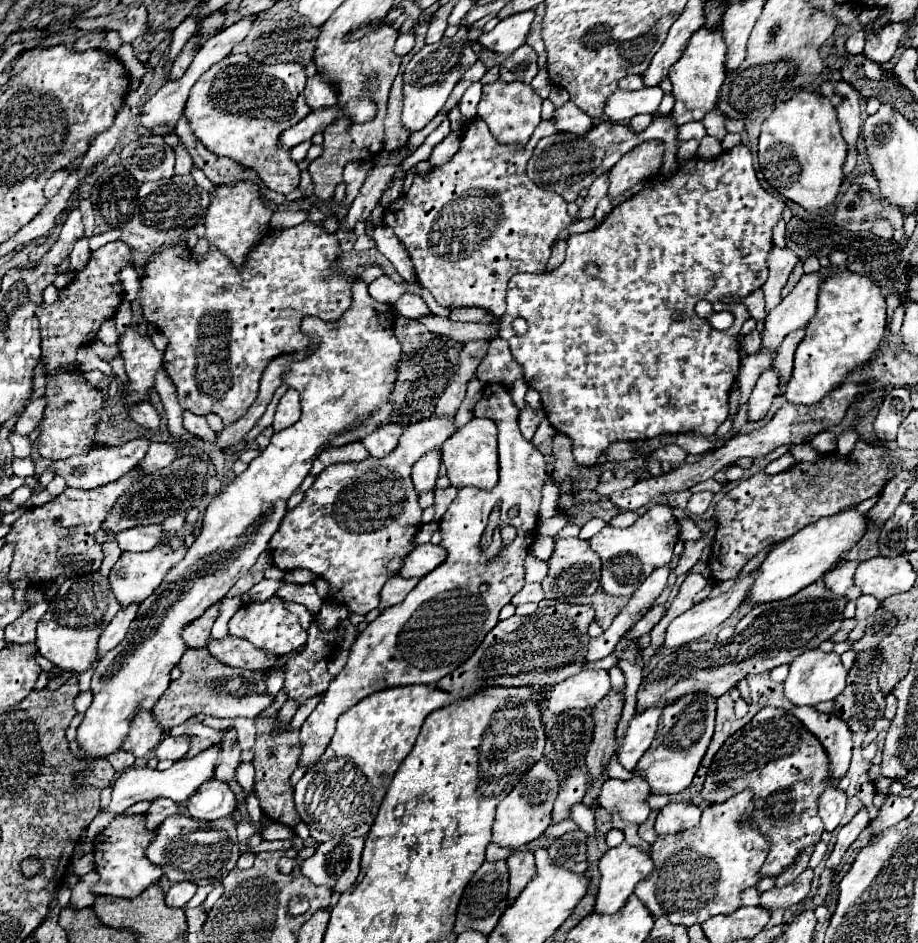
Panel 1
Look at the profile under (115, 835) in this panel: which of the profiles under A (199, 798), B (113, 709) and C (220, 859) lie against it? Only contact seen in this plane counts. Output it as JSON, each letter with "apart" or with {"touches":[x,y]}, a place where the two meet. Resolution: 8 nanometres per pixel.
{"A":"apart","B":"apart","C":{"touches":[148,857]}}

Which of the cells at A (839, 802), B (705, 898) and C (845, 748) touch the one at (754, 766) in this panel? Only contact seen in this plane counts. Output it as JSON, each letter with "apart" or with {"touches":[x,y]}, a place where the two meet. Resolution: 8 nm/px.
{"A":{"touches":[818,807]},"B":{"touches":[750,822]},"C":{"touches":[817,739]}}

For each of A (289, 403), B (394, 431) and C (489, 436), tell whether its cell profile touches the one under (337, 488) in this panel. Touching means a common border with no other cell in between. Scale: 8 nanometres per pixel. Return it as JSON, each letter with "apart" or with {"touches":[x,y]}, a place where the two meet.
{"A":"apart","B":{"touches":[392,451]},"C":{"touches":[447,439]}}

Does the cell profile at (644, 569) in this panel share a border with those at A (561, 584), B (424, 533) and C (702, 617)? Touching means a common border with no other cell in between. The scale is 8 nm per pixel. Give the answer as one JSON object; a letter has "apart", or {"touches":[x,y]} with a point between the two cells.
{"A":{"touches":[599,559]},"B":"apart","C":"apart"}

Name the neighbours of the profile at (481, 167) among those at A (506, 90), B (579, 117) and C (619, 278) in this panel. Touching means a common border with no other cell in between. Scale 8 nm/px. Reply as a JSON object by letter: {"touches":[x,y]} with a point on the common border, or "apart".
{"A":{"touches":[502,143]},"B":{"touches":[555,124]},"C":{"touches":[509,280]}}

